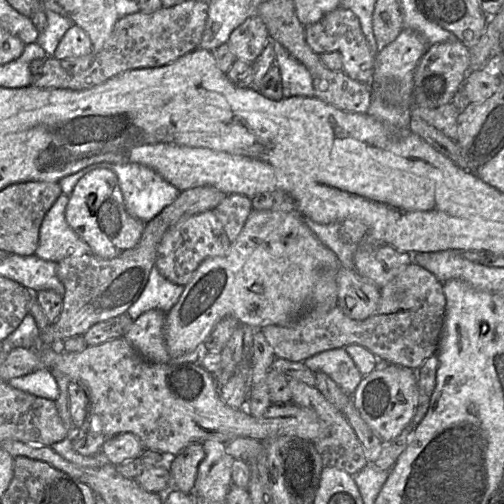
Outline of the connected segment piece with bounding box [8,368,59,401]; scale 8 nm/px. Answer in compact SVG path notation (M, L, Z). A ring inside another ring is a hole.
M37 369L23 376L8 381L9 385L32 395L55 401L59 395L59 387L49 369Z

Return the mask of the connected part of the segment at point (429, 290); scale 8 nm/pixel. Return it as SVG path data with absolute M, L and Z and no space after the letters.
M411 262L407 267L405 267L394 279L381 288L381 299L380 304L377 310L367 319L364 320L355 320L348 317L338 306L338 300L333 303L320 303L313 302L310 303L308 308L303 314L301 314L294 321L285 324L285 325L268 325L261 329L270 346L274 350L274 355L277 358L283 358L292 362L304 362L308 358L321 353L323 351L335 349L335 348L345 348L350 344L359 344L372 353L374 353L380 362L392 363L404 367L411 368L413 370L418 370L422 365L434 354L437 354L439 341L442 335L444 321L445 321L445 312L446 312L446 297L443 291L443 282L441 282L433 273L426 270L422 266Z

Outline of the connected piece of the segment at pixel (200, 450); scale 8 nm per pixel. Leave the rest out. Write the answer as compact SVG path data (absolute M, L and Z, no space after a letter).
M194 442L186 446L168 462L172 488L193 494L200 463L205 457L203 443Z

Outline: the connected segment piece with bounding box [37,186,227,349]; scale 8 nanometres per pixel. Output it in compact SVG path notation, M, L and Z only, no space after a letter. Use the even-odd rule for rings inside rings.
M200 186L182 191L176 200L146 223L138 244L121 255L104 259L94 254L70 256L57 263L57 277L64 285L63 307L58 319L40 332L38 342L62 349L62 342L84 335L93 325L121 315L139 298L156 262L159 243L164 234L180 220L213 210L226 194L212 186Z

